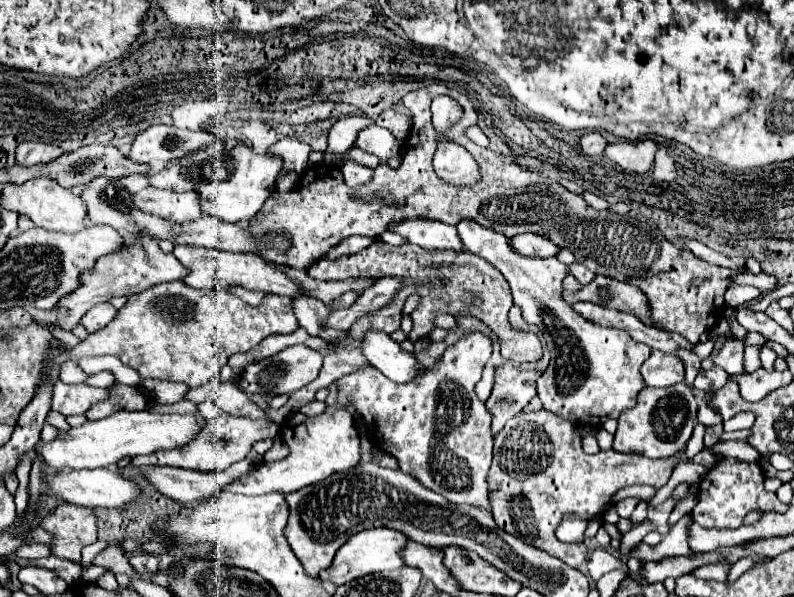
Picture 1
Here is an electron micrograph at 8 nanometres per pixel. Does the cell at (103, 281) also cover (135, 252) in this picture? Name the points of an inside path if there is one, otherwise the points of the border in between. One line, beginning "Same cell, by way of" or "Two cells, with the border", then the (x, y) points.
Same cell, by way of (121, 262)

